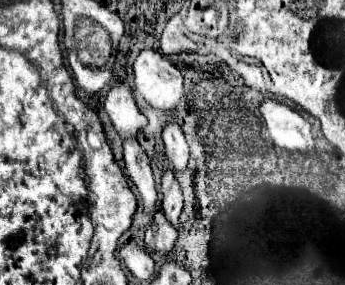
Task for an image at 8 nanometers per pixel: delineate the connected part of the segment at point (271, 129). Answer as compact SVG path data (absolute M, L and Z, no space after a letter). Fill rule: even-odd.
M266 99L260 105L260 113L266 121L266 129L276 147L286 151L308 153L316 149L316 139L312 133L312 123L298 111L284 103Z

